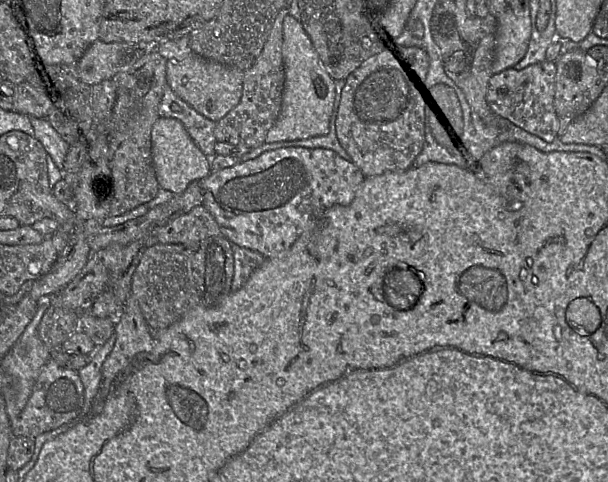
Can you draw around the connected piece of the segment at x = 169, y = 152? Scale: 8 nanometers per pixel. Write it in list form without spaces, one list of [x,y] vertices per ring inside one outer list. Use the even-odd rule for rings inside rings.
[[[161,118],[153,124],[151,153],[159,187],[175,195],[182,194],[194,180],[202,180],[210,172],[210,158],[206,157],[187,133],[183,124],[174,118]]]

